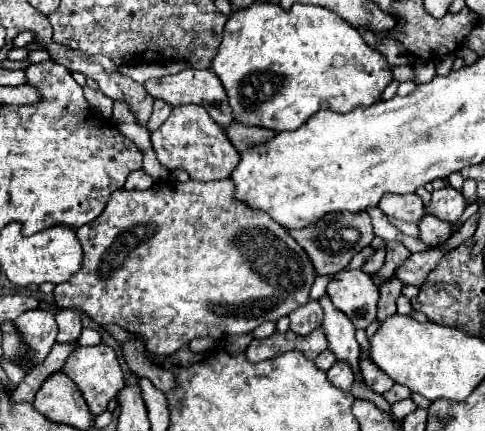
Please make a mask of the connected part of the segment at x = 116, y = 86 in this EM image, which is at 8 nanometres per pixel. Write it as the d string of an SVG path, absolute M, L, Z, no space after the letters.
M48 41L48 43L46 43L46 49L48 49L52 61L56 61L56 63L68 67L70 71L78 71L78 73L84 73L86 77L92 77L92 79L100 85L100 91L102 91L106 97L110 97L110 99L114 99L114 101L116 101L116 99L128 101L128 103L130 103L130 109L136 113L140 125L146 125L146 123L148 123L150 113L152 113L152 103L154 103L154 99L148 97L146 89L144 89L140 83L132 81L130 77L120 75L120 73L118 73L118 65L116 65L112 59L108 59L108 57L104 57L104 55L86 55L86 53L80 53L80 51L76 51L76 49L68 49L68 47L64 47L64 45L60 45L60 43L54 43L54 41Z

